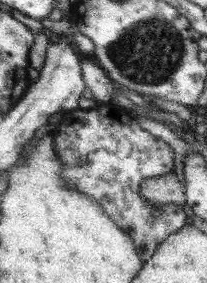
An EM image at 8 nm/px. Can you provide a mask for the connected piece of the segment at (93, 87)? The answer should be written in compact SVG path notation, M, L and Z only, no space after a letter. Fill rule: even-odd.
M84 58L82 72L86 87L93 92L94 100L98 104L109 106L113 95L119 92L118 85L96 61Z

